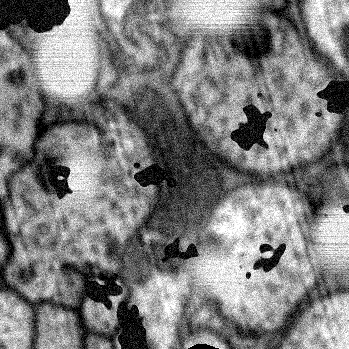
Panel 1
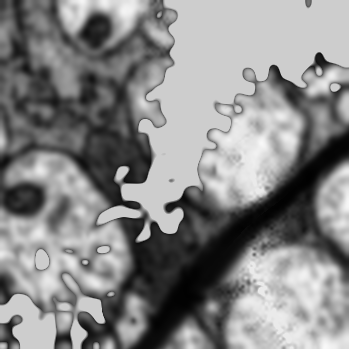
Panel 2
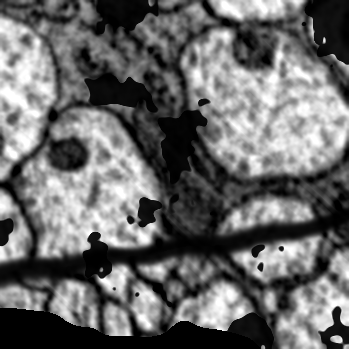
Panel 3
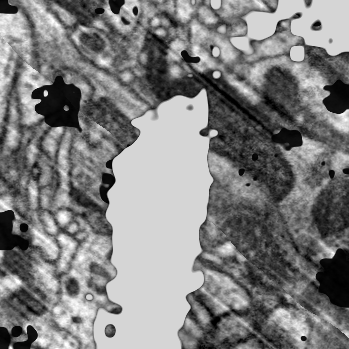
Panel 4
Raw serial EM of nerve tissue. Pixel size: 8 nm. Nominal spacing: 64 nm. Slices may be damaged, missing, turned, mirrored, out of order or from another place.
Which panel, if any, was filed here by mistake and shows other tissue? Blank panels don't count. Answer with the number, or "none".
4

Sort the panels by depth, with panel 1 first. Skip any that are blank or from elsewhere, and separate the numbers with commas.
1, 2, 3

